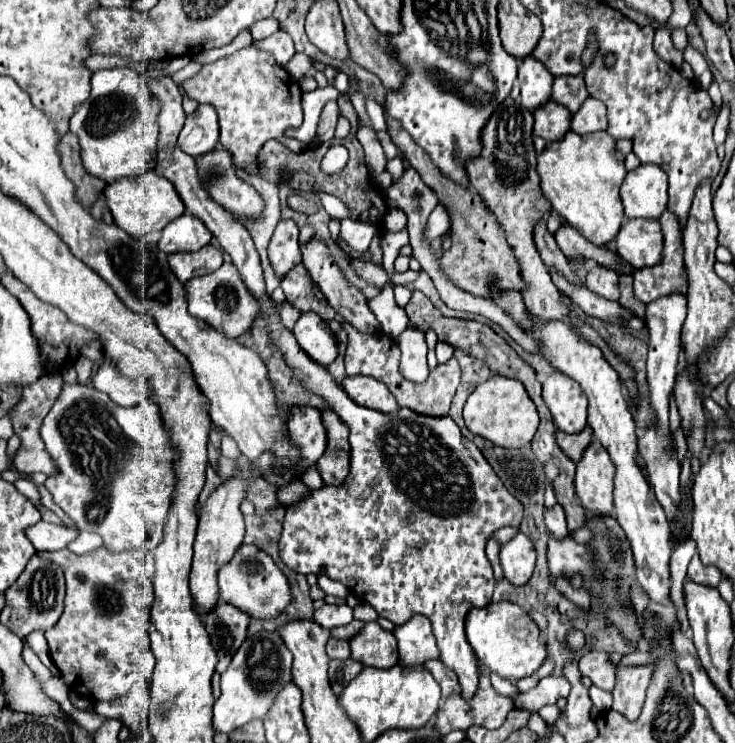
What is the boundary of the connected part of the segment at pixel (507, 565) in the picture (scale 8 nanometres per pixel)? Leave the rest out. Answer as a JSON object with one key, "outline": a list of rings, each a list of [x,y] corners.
{"outline":[[[516,533],[508,543],[500,547],[500,563],[504,569],[504,577],[512,585],[524,585],[536,563],[536,551],[532,541],[524,533]]]}

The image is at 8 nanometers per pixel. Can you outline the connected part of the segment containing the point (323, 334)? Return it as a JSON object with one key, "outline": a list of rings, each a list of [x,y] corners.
{"outline":[[[308,311],[296,321],[292,329],[298,345],[320,365],[330,365],[338,355],[338,345],[328,321],[324,321],[318,313]]]}

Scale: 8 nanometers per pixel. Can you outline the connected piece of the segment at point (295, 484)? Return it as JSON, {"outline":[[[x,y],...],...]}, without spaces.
{"outline":[[[294,479],[292,483],[284,485],[284,487],[278,487],[276,491],[276,497],[278,497],[278,503],[280,505],[290,505],[290,503],[296,503],[300,501],[304,495],[308,495],[310,489],[300,481],[300,479]]]}

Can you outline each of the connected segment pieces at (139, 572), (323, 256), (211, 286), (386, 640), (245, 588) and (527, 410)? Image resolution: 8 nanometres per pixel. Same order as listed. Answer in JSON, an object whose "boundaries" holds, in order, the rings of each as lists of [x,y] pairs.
{"boundaries":[[[[102,547],[86,555],[76,555],[70,549],[36,551],[36,555],[60,565],[66,579],[64,613],[58,619],[58,623],[50,631],[46,631],[50,659],[58,667],[60,677],[74,693],[94,701],[112,701],[128,693],[138,675],[138,661],[142,653],[150,649],[148,627],[150,627],[150,607],[154,599],[152,591],[154,555],[150,551],[136,551],[136,549],[114,555]]],[[[312,239],[306,247],[302,247],[302,263],[304,263],[304,267],[308,269],[310,277],[320,285],[320,289],[322,289],[322,293],[326,295],[328,303],[332,305],[332,309],[334,309],[346,323],[352,323],[352,327],[358,329],[358,331],[362,331],[362,333],[380,331],[380,323],[374,319],[374,313],[368,309],[366,297],[364,297],[354,285],[350,285],[350,283],[344,279],[344,275],[340,273],[340,269],[338,269],[336,263],[332,261],[328,247],[326,247],[322,241]]],[[[222,263],[222,267],[210,275],[192,277],[184,283],[186,301],[190,315],[206,321],[216,331],[222,331],[226,337],[238,337],[252,327],[258,315],[258,301],[250,295],[248,287],[242,283],[238,269],[232,263]]],[[[376,621],[366,623],[354,639],[350,639],[352,659],[370,667],[394,667],[398,663],[396,637],[390,631],[384,631]]],[[[242,545],[234,553],[234,559],[220,567],[218,571],[220,599],[254,615],[258,619],[272,619],[282,613],[290,601],[290,589],[284,573],[274,565],[274,561],[256,545]]],[[[494,375],[470,393],[464,405],[464,423],[470,433],[484,437],[498,447],[518,449],[532,441],[538,429],[538,411],[530,395],[526,395],[526,387],[522,387],[522,383]]]]}

